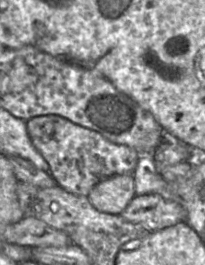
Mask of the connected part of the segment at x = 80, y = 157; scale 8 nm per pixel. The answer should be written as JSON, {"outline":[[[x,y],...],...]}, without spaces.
{"outline":[[[56,114],[36,116],[26,121],[34,147],[46,160],[56,184],[69,193],[87,196],[102,179],[133,173],[139,155],[135,149],[110,142],[100,133],[75,124]]]}

